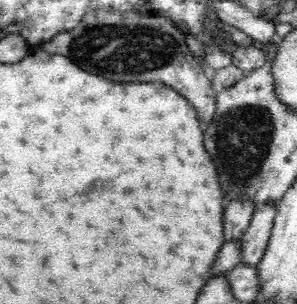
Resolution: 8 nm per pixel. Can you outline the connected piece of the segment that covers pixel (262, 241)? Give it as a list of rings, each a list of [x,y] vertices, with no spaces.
[[[262,205],[260,209],[254,211],[252,223],[244,233],[244,237],[240,239],[240,265],[258,267],[272,237],[276,211],[278,207],[274,205]]]

